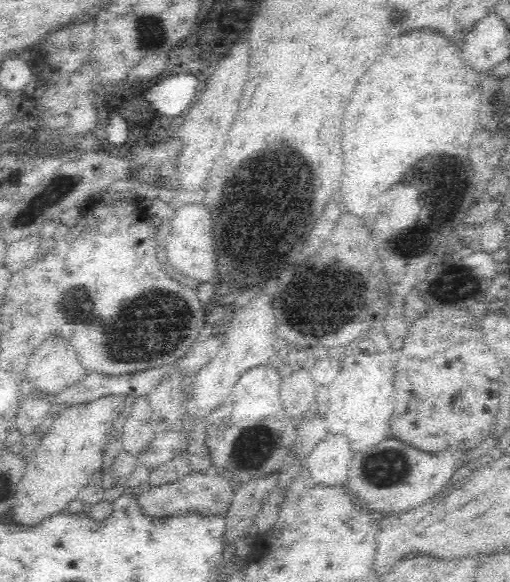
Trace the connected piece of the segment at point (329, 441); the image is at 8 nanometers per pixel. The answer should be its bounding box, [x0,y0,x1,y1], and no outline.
[306,435,353,487]

